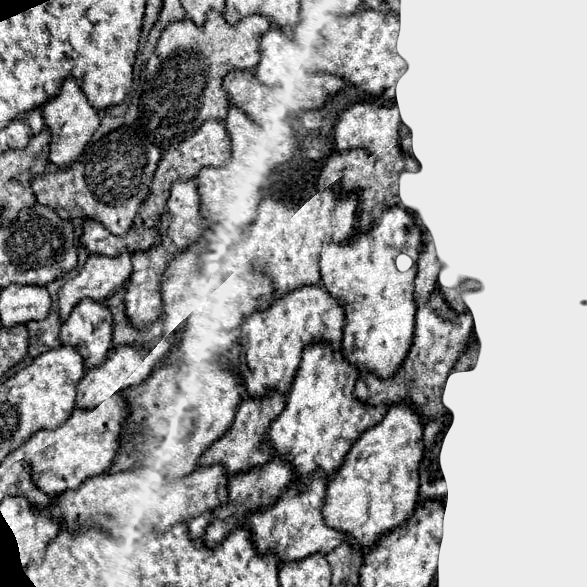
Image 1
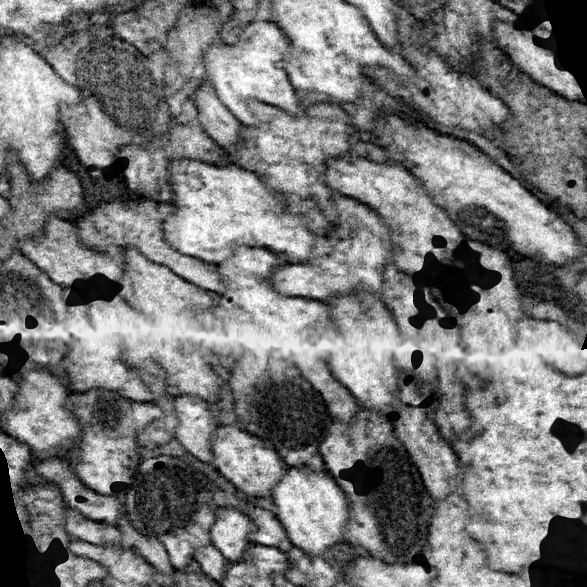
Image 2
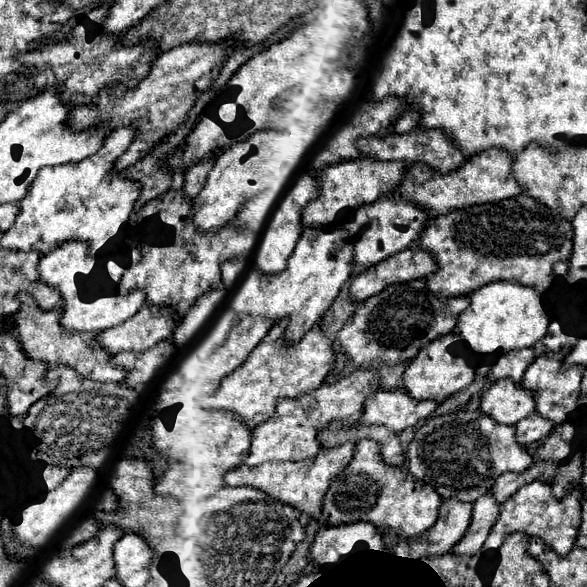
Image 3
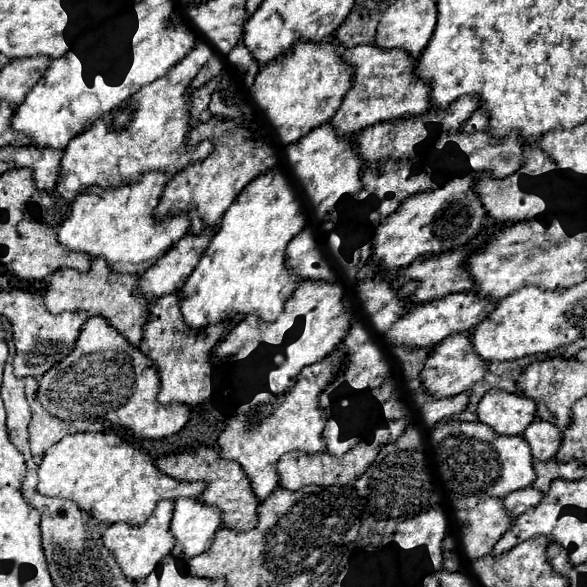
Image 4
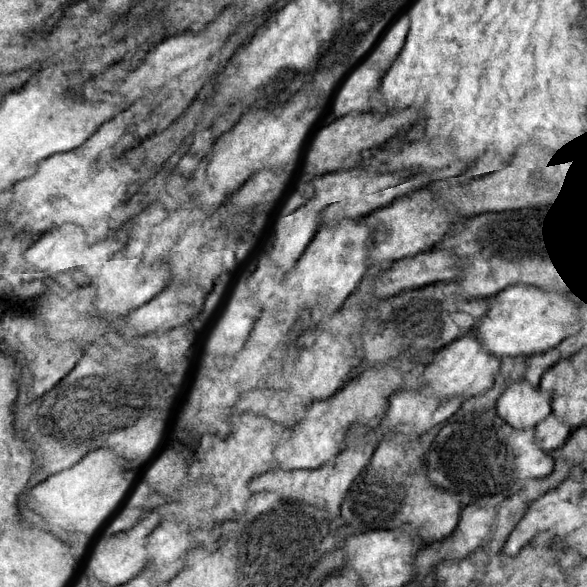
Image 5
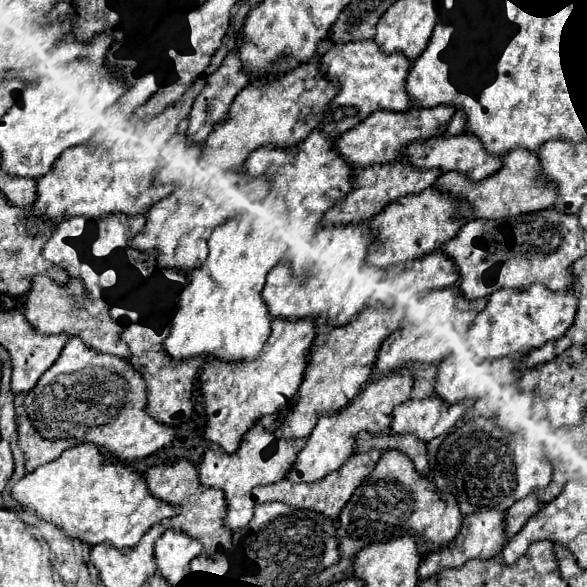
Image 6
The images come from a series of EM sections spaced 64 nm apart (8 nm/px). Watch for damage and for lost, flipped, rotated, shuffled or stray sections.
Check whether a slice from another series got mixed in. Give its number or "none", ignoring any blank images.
none

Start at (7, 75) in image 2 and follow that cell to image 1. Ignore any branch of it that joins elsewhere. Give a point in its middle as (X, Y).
(381, 55)

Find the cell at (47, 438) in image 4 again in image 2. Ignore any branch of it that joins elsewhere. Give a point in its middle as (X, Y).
(61, 57)

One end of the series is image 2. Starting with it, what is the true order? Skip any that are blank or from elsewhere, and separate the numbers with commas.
2, 3, 5, 6, 4, 1

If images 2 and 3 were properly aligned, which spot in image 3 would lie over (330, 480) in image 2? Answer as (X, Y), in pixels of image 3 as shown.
(473, 295)

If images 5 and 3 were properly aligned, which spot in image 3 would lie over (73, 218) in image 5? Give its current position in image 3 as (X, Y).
(90, 225)

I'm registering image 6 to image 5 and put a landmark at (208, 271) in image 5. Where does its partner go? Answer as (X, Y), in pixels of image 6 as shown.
(182, 268)

